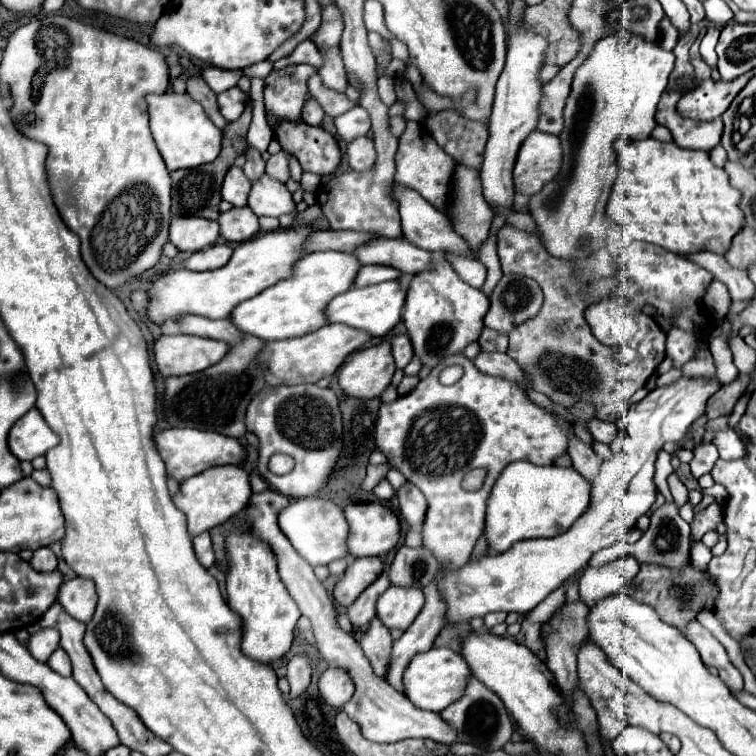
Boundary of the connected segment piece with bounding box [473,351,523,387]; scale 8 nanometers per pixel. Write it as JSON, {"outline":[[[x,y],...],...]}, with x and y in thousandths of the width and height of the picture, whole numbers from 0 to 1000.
{"outline":[[[636,464],[626,475],[626,480],[628,480],[628,485],[636,493],[655,496],[655,499],[668,499],[668,501],[684,504],[692,512],[692,491],[671,467],[657,467],[657,464],[655,467],[644,467],[644,464]]]}

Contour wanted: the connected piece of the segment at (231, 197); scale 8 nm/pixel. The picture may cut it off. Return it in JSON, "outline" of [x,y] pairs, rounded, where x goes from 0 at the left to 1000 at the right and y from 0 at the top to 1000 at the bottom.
{"outline":[[[306,221],[298,231],[292,258],[295,258],[298,266],[308,269],[311,274],[319,274],[319,271],[327,271],[329,250],[332,250],[332,242],[324,237],[321,224],[319,221]]]}

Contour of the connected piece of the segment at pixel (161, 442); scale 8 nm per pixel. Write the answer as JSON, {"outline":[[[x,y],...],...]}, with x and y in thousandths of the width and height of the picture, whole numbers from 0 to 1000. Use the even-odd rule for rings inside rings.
{"outline":[[[216,567],[208,570],[202,575],[205,586],[208,586],[208,597],[221,618],[221,628],[226,634],[231,634],[234,639],[242,639],[245,634],[263,628],[266,623],[276,620],[276,618],[287,618],[287,615],[316,615],[324,604],[324,594],[319,591],[319,586],[313,581],[303,581],[298,575],[284,575],[282,570],[261,570],[261,567]]]}

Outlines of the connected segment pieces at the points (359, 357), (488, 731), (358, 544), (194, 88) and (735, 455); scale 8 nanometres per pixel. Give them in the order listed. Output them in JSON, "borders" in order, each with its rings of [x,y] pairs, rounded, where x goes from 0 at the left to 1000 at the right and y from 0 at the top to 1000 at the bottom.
{"borders":[[[[517,451],[470,464],[448,485],[448,512],[456,522],[472,522],[475,528],[493,528],[507,520],[522,493]]],[[[628,893],[620,896],[615,917],[610,925],[597,930],[591,938],[583,940],[586,951],[594,951],[599,962],[604,962],[604,972],[610,972],[610,983],[628,983],[628,985],[644,985],[652,991],[665,991],[665,985],[676,978],[679,959],[676,951],[665,935],[665,927],[647,911],[642,909]]],[[[464,665],[456,671],[462,692],[462,734],[501,737],[515,731],[528,716],[528,689],[504,665]]],[[[253,102],[247,104],[247,123],[269,139],[271,149],[276,152],[276,157],[290,168],[290,171],[298,171],[300,168],[300,157],[290,149],[290,139],[287,139],[287,126],[276,118],[276,112],[266,104],[266,102]]],[[[956,567],[946,575],[946,589],[951,594],[951,604],[954,607],[985,607],[988,604],[988,594],[983,589],[983,583],[978,581],[978,575],[970,567]]]]}

